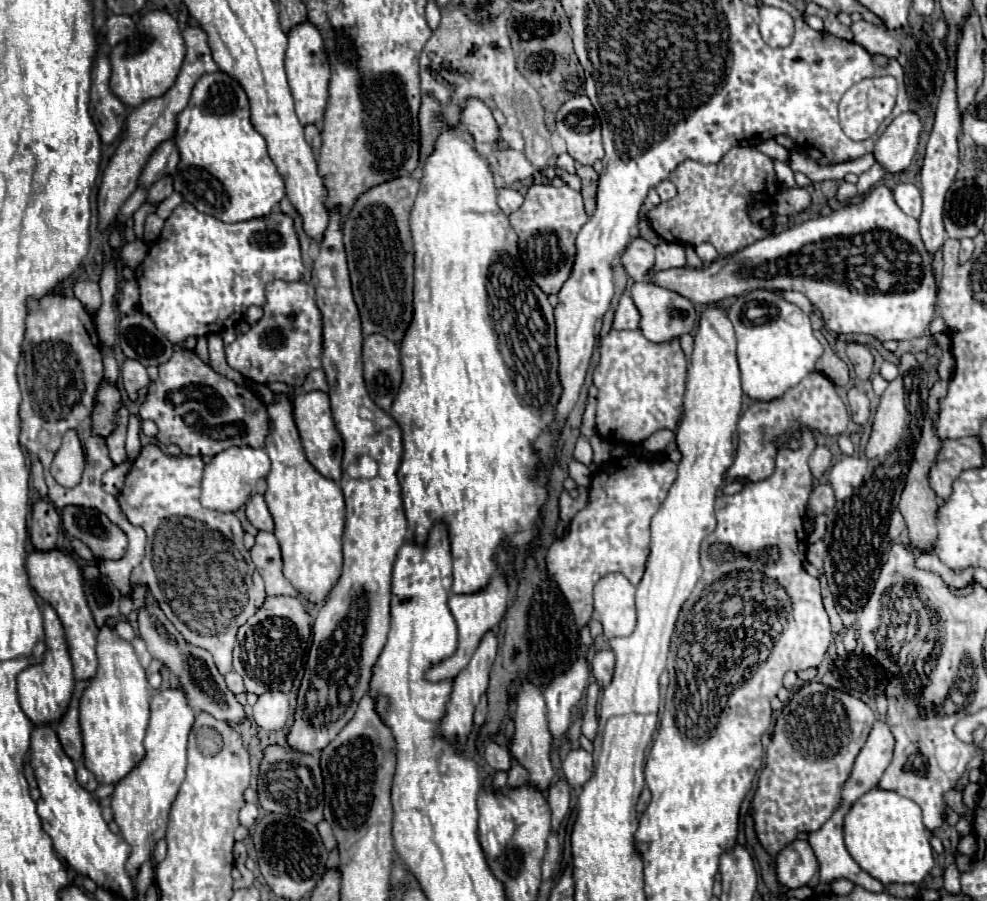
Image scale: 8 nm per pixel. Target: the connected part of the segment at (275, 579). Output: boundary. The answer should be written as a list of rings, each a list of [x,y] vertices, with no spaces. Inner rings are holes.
[[[259,532],[257,542],[251,548],[251,560],[257,566],[261,578],[265,580],[265,588],[269,596],[297,596],[301,598],[301,592],[283,576],[283,560],[281,560],[281,548],[271,532]]]

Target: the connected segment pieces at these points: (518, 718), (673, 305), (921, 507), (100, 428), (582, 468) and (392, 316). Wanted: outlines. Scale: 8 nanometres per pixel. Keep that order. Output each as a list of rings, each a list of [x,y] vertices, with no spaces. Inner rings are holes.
[[[523,682],[517,692],[517,712],[515,712],[515,744],[511,748],[511,754],[517,756],[517,760],[529,770],[529,784],[535,784],[539,790],[547,794],[547,788],[553,784],[553,768],[549,760],[551,752],[551,734],[547,726],[547,708],[539,686],[533,686],[533,682]]]
[[[635,282],[631,288],[631,298],[633,298],[637,310],[641,312],[639,328],[643,330],[643,334],[651,342],[665,342],[671,338],[679,338],[681,334],[693,332],[695,322],[697,322],[697,314],[695,314],[693,304],[685,296],[671,292],[667,288],[661,288],[653,282]]]
[[[937,380],[937,392],[933,398],[929,398],[929,404],[931,404],[931,412],[925,416],[925,424],[921,428],[921,438],[917,442],[917,448],[915,448],[915,456],[913,456],[913,462],[911,462],[911,468],[909,468],[909,474],[907,474],[907,482],[905,482],[905,488],[903,488],[903,494],[901,494],[901,502],[899,502],[899,510],[909,526],[909,536],[911,536],[911,542],[923,550],[927,548],[933,548],[935,540],[937,540],[937,526],[935,526],[935,516],[933,512],[937,510],[939,506],[939,500],[937,500],[937,494],[931,490],[929,486],[929,480],[927,480],[927,474],[929,474],[929,468],[933,466],[935,462],[935,456],[939,452],[939,446],[941,446],[941,440],[935,436],[935,416],[933,416],[933,408],[939,410],[937,402],[945,396],[945,390],[947,390],[947,382],[949,380]]]
[[[101,382],[97,390],[97,402],[91,414],[93,434],[107,438],[113,434],[113,426],[117,426],[117,406],[121,406],[123,396],[117,386],[109,386],[109,382]]]
[[[577,461],[570,463],[568,475],[575,481],[577,487],[587,488],[591,484],[591,472],[589,468]]]
[[[409,176],[373,186],[357,198],[343,222],[343,242],[363,334],[379,332],[395,344],[405,336],[413,316],[413,240],[409,212],[417,190],[419,182]]]

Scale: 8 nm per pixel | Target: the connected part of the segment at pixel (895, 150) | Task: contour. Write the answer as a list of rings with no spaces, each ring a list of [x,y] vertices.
[[[905,112],[897,116],[887,126],[881,140],[877,140],[873,152],[875,162],[881,164],[889,174],[903,172],[911,164],[911,158],[917,152],[919,134],[921,134],[921,120],[915,112]]]

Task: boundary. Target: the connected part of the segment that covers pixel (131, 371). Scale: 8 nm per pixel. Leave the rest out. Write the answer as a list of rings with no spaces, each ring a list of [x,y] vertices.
[[[125,358],[121,366],[121,380],[123,380],[123,388],[129,394],[129,398],[137,398],[137,390],[149,384],[145,366],[141,366],[141,362],[133,362],[131,358]]]

